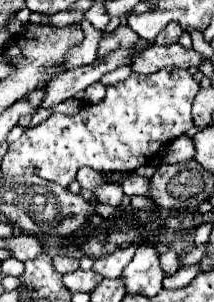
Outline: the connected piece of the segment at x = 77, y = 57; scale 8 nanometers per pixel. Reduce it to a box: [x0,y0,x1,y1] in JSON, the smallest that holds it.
[63,22,103,70]

